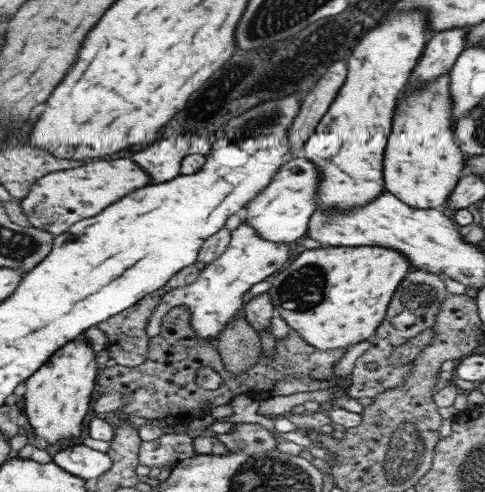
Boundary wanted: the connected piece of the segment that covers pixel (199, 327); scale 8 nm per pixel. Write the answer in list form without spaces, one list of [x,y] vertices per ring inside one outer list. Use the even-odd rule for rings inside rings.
[[[241,222],[230,232],[230,239],[217,259],[200,266],[197,279],[191,284],[183,287],[171,289],[159,297],[157,305],[149,313],[147,325],[145,325],[145,335],[155,337],[160,332],[161,318],[167,311],[177,306],[185,306],[189,312],[189,324],[193,328],[194,336],[201,343],[209,343],[216,340],[223,331],[223,327],[237,316],[242,310],[243,294],[257,282],[269,279],[270,275],[277,270],[285,260],[291,250],[291,244],[281,244],[263,240],[257,236],[257,232],[247,224]]]

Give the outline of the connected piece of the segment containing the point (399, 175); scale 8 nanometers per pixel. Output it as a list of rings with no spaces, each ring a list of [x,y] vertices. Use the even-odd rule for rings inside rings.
[[[449,70],[419,88],[407,86],[400,94],[382,154],[383,188],[413,208],[440,209],[463,176],[465,156],[452,134]]]

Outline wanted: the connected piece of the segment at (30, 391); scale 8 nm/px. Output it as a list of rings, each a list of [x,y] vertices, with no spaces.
[[[81,334],[76,340],[53,352],[49,361],[24,381],[25,394],[18,401],[23,421],[31,425],[37,438],[43,438],[52,447],[56,447],[57,444],[65,447],[73,445],[74,440],[80,440],[83,421],[90,416],[89,404],[96,371],[94,353],[84,342]]]

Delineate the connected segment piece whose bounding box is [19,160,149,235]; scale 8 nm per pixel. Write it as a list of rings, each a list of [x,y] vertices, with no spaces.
[[[88,160],[87,164],[50,172],[38,178],[29,187],[25,198],[19,200],[19,205],[31,227],[60,235],[78,220],[91,218],[121,196],[145,186],[147,180],[149,176],[145,174],[145,170],[135,166],[131,160]]]

